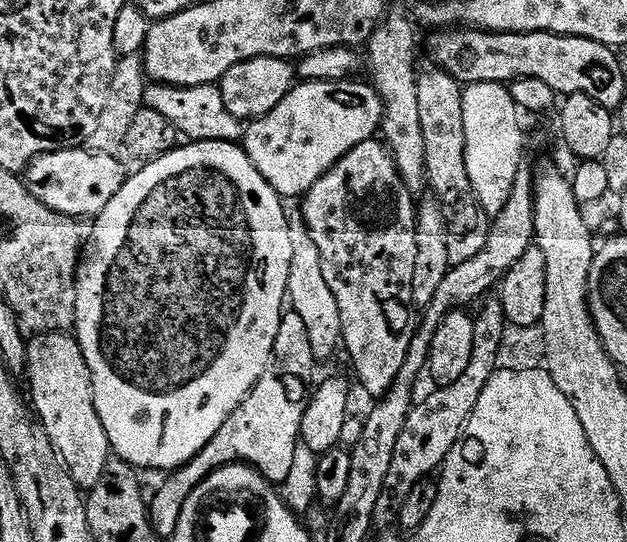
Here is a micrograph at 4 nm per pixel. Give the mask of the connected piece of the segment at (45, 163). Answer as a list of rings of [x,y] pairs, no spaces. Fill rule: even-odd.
[[[88,147],[59,149],[35,157],[24,170],[22,180],[46,208],[68,217],[92,219],[103,211],[114,195],[118,195],[126,180],[124,167],[125,162],[111,153],[98,153]]]

